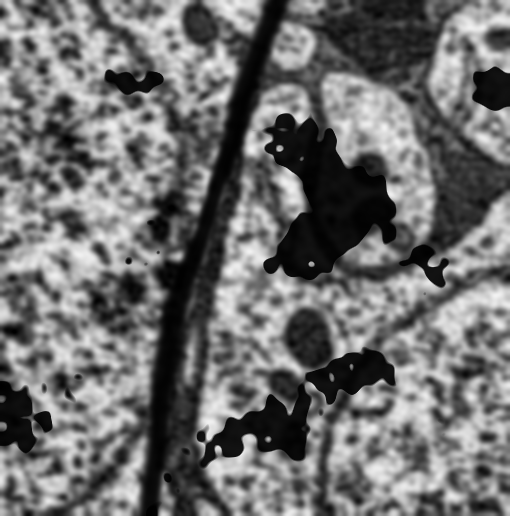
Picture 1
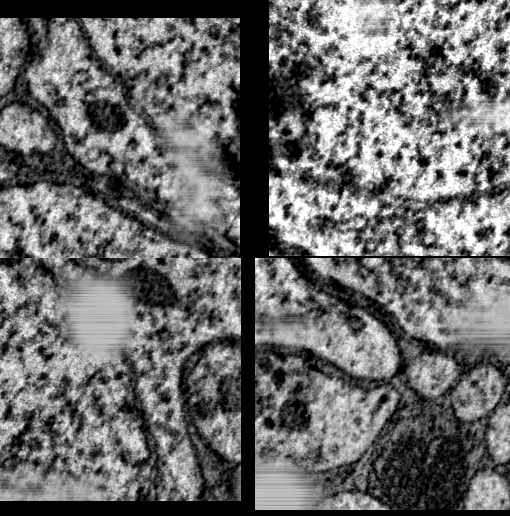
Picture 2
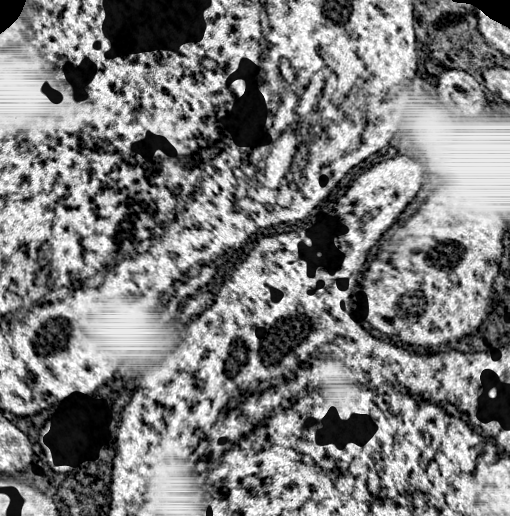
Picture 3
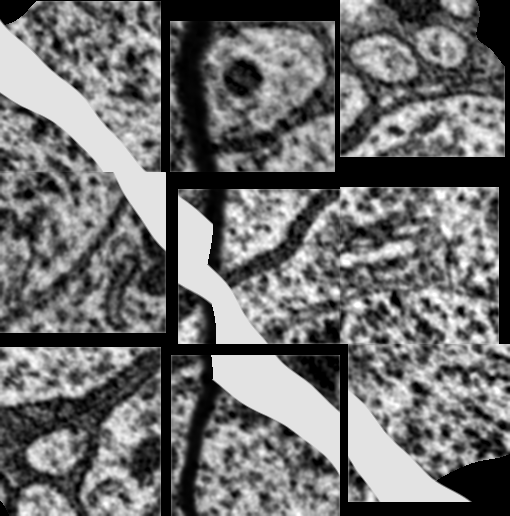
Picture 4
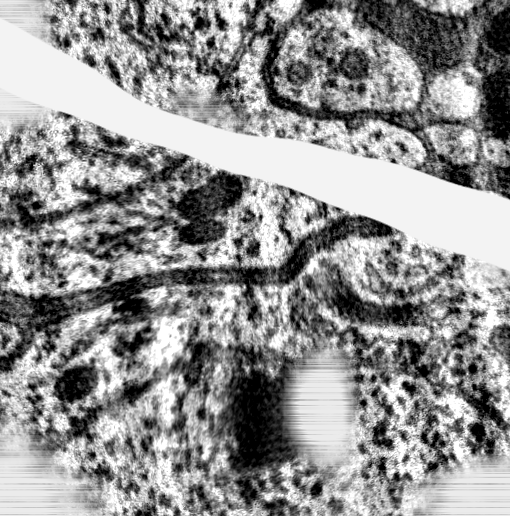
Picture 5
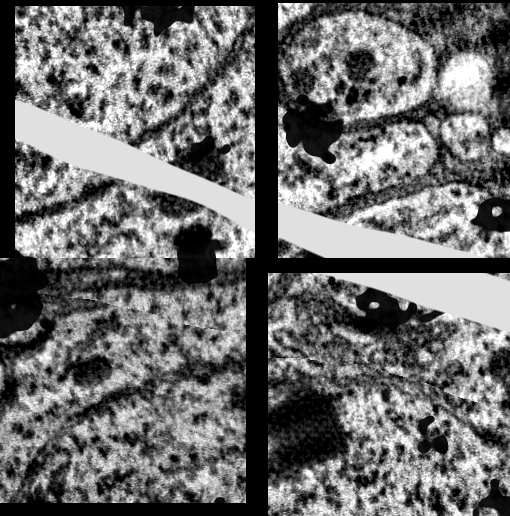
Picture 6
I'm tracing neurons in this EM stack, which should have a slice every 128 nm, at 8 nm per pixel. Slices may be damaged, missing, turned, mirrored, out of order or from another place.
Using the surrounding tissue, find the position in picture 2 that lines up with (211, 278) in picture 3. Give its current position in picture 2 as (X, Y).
(199, 239)

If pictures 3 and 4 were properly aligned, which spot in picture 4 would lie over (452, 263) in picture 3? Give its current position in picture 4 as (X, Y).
(233, 79)

